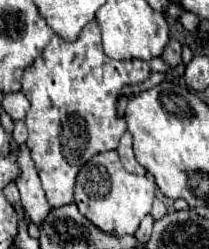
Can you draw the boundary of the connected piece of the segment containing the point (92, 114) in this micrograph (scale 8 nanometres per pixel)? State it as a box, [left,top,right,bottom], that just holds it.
[22,21,148,207]

